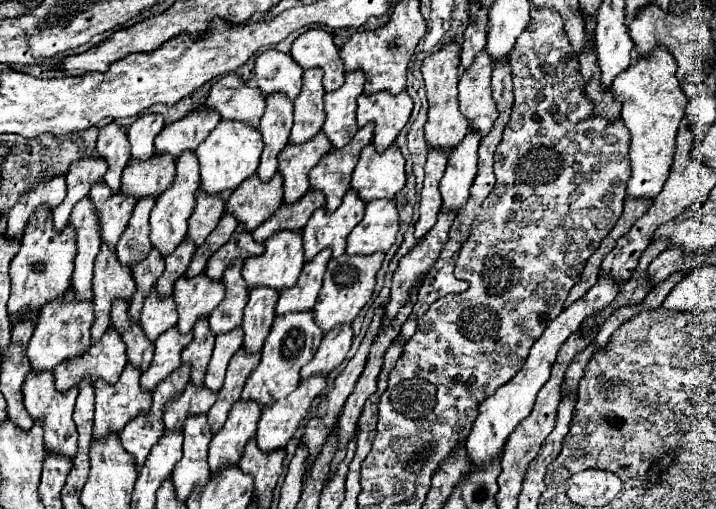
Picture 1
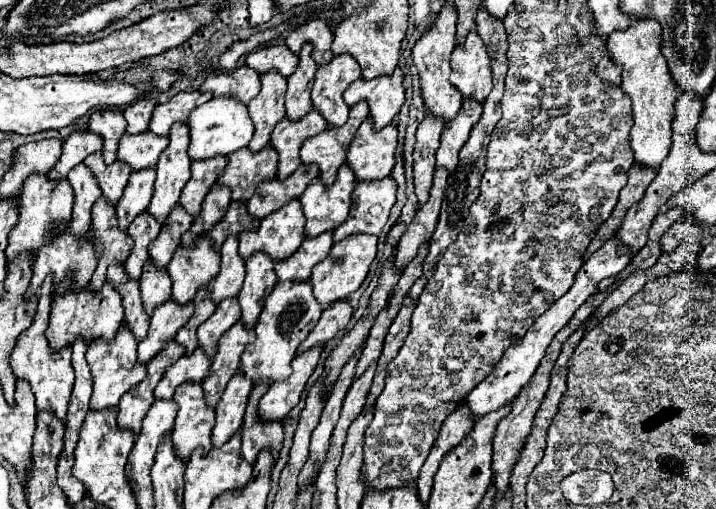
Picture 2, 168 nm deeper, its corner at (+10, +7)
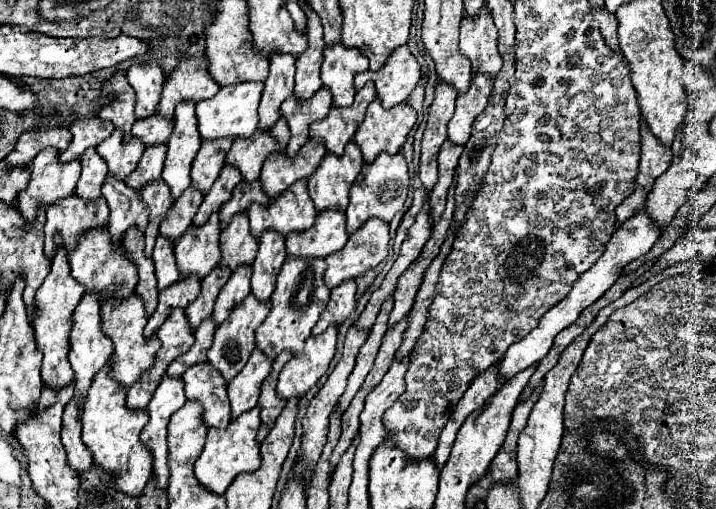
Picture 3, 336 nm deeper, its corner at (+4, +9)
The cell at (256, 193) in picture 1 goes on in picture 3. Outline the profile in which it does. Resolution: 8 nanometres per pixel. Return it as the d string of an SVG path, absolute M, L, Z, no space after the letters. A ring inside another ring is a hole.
M280 117L280 121L270 131L256 131L252 139L236 139L232 143L232 149L226 155L226 163L230 167L240 169L242 179L252 183L260 177L264 161L280 153L280 149L286 149L290 139L290 131L286 121Z

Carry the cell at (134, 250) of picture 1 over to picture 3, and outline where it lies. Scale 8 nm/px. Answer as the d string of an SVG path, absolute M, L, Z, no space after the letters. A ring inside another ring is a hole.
M156 145L156 147L146 147L136 171L126 179L126 185L134 191L142 191L146 185L156 183L162 175L166 159L166 145Z

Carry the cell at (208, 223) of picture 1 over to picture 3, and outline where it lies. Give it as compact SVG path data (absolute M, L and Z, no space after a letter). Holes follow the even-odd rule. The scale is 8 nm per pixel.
M216 139L216 141L202 141L202 147L192 163L192 187L200 193L208 193L214 181L224 167L226 153L230 151L232 139Z

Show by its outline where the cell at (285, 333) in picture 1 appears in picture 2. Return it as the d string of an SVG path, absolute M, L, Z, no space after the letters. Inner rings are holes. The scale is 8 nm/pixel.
M290 279L284 283L276 283L276 287L268 295L264 309L260 313L260 319L254 327L254 331L256 331L256 341L252 343L254 349L246 349L242 353L244 375L250 377L254 383L258 383L258 381L274 383L274 381L286 379L292 373L290 361L294 359L298 345L306 339L310 329L314 329L320 313L322 313L322 307L316 301L316 297L312 295L310 281Z

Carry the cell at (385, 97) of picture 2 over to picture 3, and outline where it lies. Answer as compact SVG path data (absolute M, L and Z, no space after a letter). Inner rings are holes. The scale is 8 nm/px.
M402 45L390 55L388 63L382 69L358 73L354 79L354 89L360 89L368 81L372 81L376 85L376 93L382 107L392 109L408 99L418 79L420 79L420 65L410 53L408 45Z

